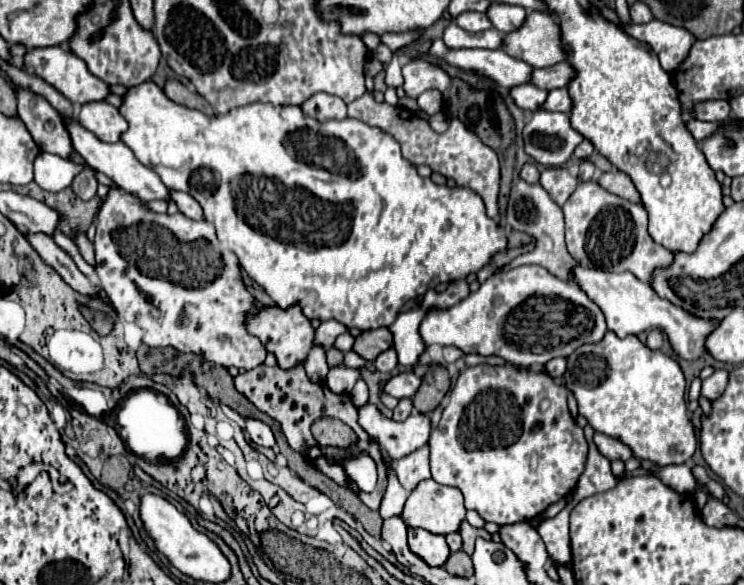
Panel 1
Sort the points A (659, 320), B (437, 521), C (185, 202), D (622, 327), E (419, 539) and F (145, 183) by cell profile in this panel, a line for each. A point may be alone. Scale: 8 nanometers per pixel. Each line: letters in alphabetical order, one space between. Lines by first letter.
A D
B
C
E
F

